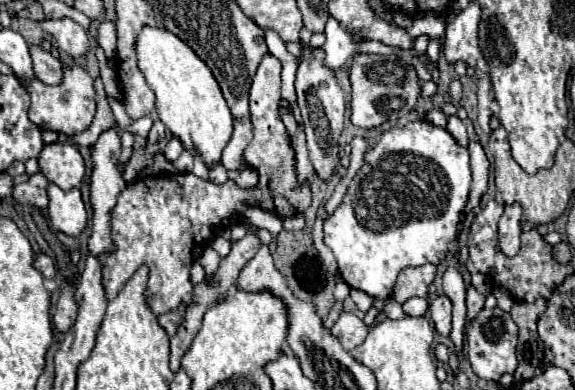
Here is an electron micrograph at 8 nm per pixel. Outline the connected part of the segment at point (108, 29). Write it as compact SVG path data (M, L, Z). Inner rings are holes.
M105 19L101 21L99 29L97 29L97 39L99 39L99 45L105 49L105 55L109 61L115 61L115 55L117 55L117 37L115 37L115 23Z

